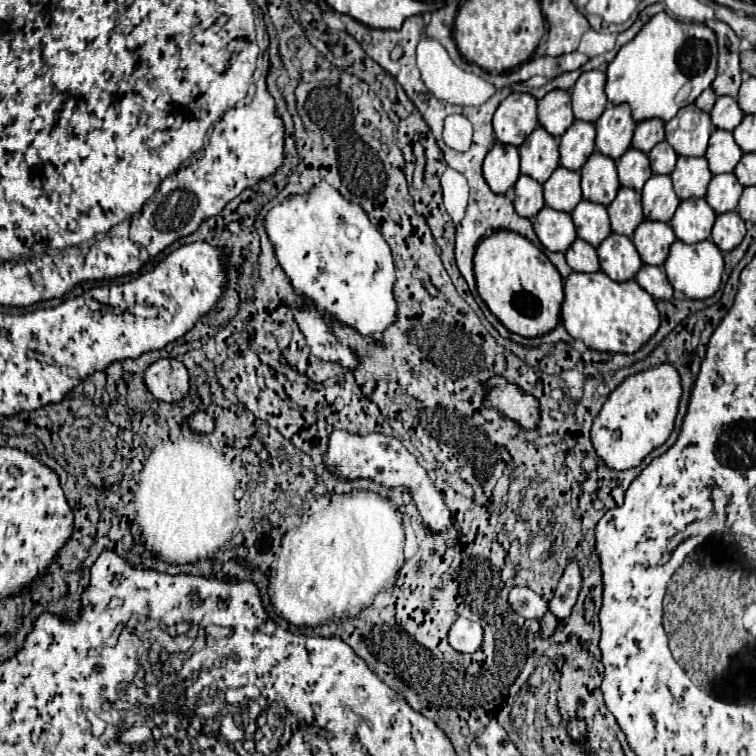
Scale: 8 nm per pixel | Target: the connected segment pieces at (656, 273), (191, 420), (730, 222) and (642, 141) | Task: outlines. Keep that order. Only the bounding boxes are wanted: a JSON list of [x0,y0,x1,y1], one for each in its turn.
[[635,266,673,300],[187,411,215,434],[711,212,745,252],[633,120,665,152]]

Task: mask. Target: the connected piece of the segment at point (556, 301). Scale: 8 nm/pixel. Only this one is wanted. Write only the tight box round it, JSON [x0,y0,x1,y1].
[473,230,565,338]

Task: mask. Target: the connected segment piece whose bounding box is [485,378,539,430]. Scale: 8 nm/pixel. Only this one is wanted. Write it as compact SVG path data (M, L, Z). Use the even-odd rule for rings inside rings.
M491 378L493 388L487 392L485 404L499 410L503 416L513 418L523 428L535 428L537 424L537 400L523 394L517 386L511 386L505 378Z

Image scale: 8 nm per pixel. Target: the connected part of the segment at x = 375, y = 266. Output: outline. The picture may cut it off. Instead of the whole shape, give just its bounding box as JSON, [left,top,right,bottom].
[263,180,399,370]

